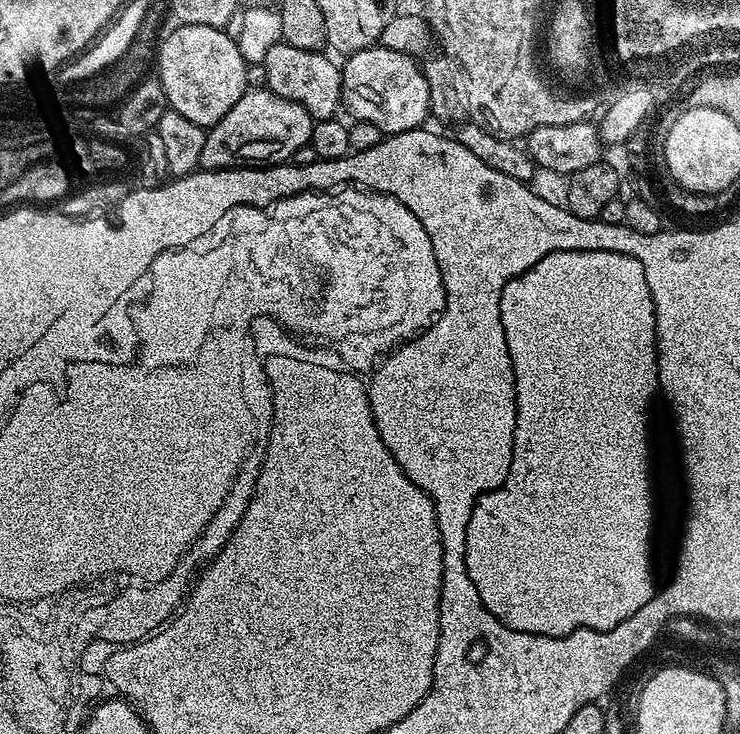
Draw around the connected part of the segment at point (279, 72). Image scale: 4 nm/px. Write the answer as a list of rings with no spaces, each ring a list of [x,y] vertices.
[[[281,40],[270,48],[264,59],[263,66],[267,72],[268,90],[278,94],[279,97],[286,98],[288,101],[298,102],[299,105],[302,105],[310,113],[313,121],[331,120],[337,115],[342,104],[341,67],[338,64],[335,65],[326,57],[325,53],[300,50],[300,48],[294,48],[294,46],[290,46]]]

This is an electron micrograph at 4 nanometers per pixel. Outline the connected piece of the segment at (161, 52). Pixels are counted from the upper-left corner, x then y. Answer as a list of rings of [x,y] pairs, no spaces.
[[[210,26],[175,30],[174,34],[159,41],[158,55],[154,60],[155,71],[160,71],[158,79],[168,99],[169,109],[182,114],[182,118],[190,118],[190,122],[205,130],[226,118],[234,102],[249,91],[246,82],[248,65],[235,39],[224,30]]]

